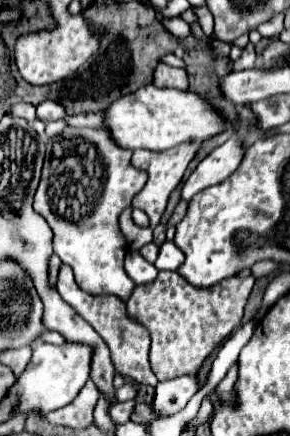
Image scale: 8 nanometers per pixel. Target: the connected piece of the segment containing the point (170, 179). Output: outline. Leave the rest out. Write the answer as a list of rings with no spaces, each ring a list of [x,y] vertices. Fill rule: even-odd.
[[[183,143],[183,145],[175,145],[175,147],[171,147],[171,149],[165,149],[165,151],[147,151],[147,149],[137,149],[137,151],[133,151],[133,159],[131,159],[133,165],[135,165],[137,169],[147,171],[147,175],[149,175],[145,187],[135,195],[133,207],[139,207],[141,211],[145,211],[145,213],[149,215],[149,219],[151,219],[151,229],[157,227],[157,223],[159,223],[159,219],[161,219],[165,207],[167,207],[167,199],[169,199],[171,191],[179,185],[179,181],[181,181],[185,169],[187,169],[189,161],[193,159],[195,151],[197,151],[197,143]]]

